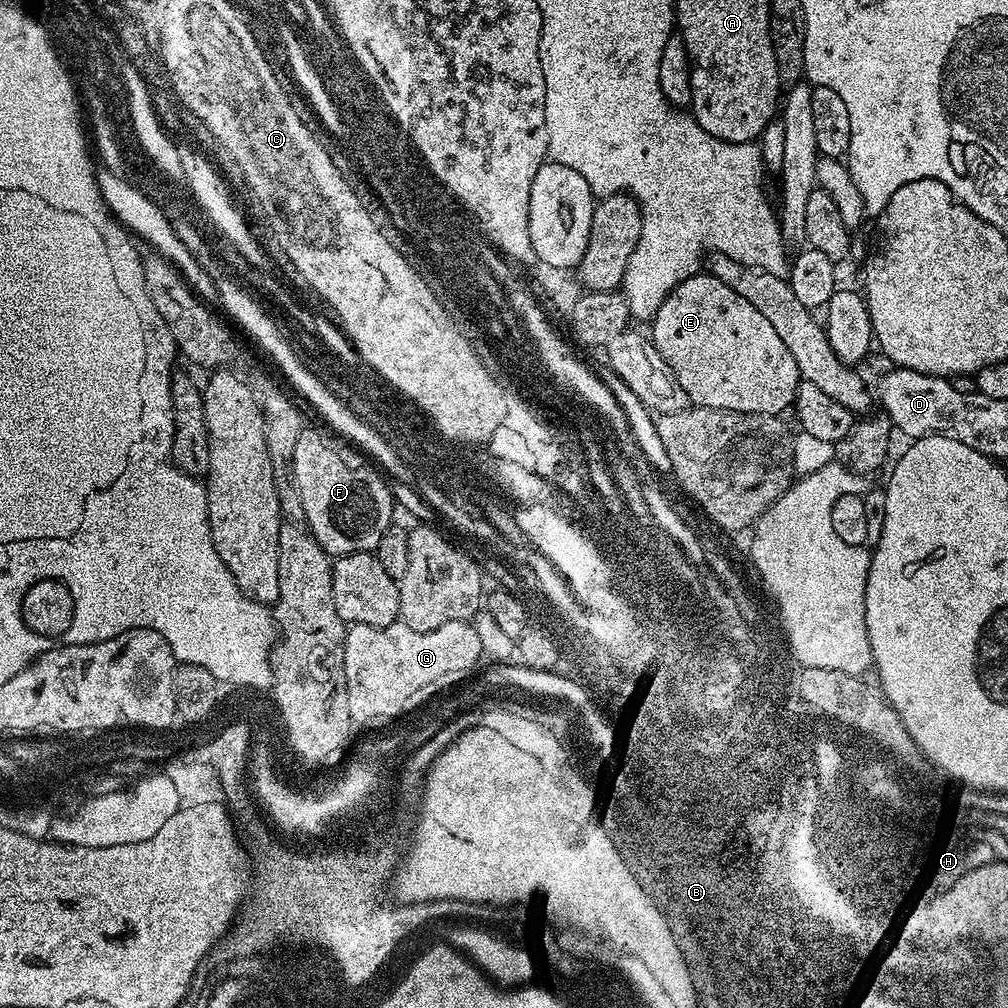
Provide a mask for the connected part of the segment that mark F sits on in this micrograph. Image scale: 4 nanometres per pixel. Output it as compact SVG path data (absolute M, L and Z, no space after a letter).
M312 426L305 427L304 432L299 435L295 445L292 479L298 482L299 495L302 497L305 510L303 523L318 542L318 546L322 546L322 550L333 558L349 556L355 552L375 553L378 542L382 542L382 534L386 534L386 530L394 523L394 516L392 516L393 491L389 481L375 467L372 468L355 468L354 465L347 464L312 429Z

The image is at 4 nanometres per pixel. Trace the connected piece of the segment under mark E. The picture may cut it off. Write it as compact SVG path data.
M707 274L686 278L664 299L662 306L658 306L650 327L652 345L666 358L666 366L674 370L678 386L686 390L695 407L780 416L795 405L796 391L802 383L798 362L794 362L769 320L755 306L750 306L742 294L734 294L726 282L718 282L718 278Z

